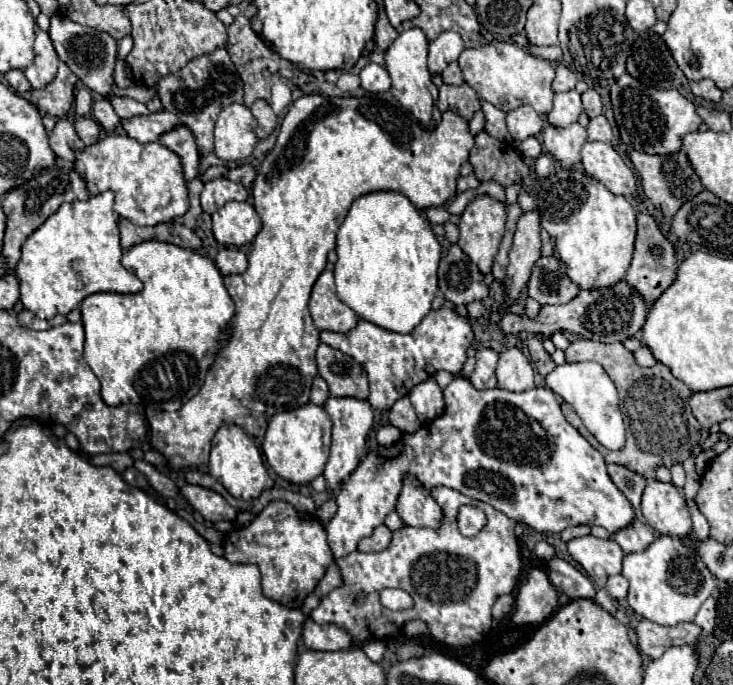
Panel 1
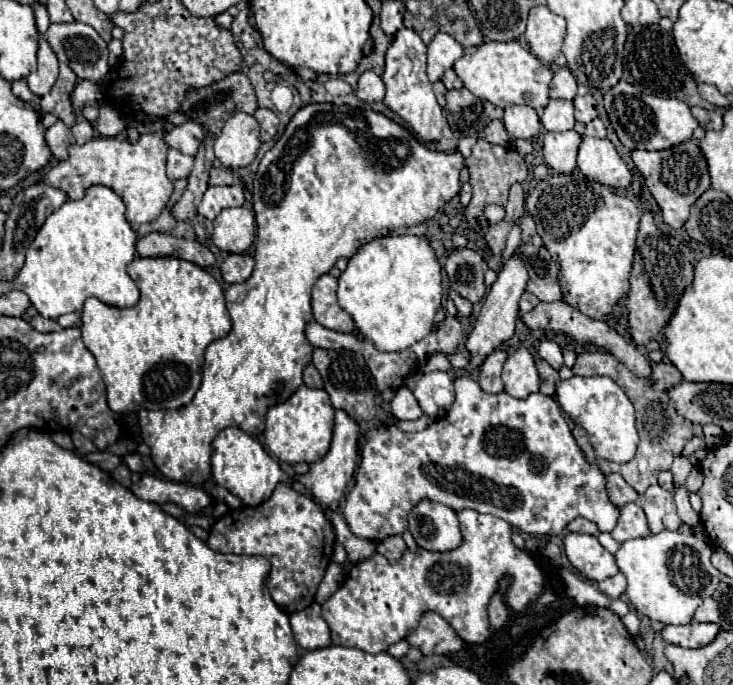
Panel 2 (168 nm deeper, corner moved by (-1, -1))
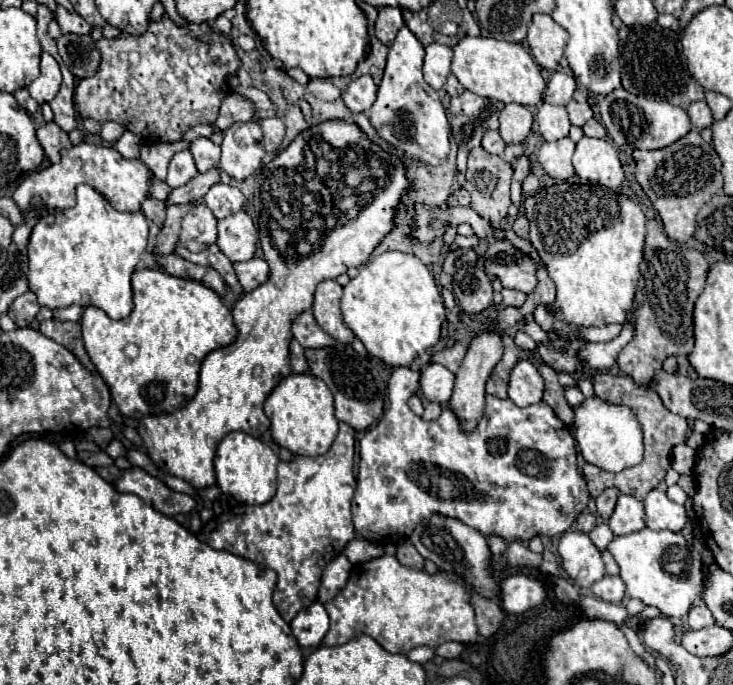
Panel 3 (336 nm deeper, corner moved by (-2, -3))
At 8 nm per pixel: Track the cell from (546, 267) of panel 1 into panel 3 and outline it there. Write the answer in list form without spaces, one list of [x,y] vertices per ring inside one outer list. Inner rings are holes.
[[[494,241],[480,257],[484,271],[500,279],[502,287],[532,293],[536,285],[536,265],[524,253],[518,253],[508,241]]]

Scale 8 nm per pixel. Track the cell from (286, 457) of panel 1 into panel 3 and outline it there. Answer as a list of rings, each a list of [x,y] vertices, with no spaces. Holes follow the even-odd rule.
[[[292,373],[284,377],[264,401],[264,413],[272,423],[274,441],[294,455],[322,455],[330,449],[338,433],[332,393],[326,383],[312,373]]]

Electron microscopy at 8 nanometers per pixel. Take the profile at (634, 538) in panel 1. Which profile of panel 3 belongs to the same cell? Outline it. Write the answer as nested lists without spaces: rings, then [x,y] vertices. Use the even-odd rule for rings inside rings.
[[[620,495],[616,501],[616,509],[608,521],[614,535],[626,535],[634,533],[638,529],[644,529],[644,505],[632,495]]]

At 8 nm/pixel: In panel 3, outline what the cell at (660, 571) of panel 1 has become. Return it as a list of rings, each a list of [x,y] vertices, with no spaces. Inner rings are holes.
[[[644,527],[642,531],[614,537],[606,549],[620,567],[620,577],[626,583],[626,597],[636,597],[646,605],[654,605],[670,619],[682,619],[702,595],[702,557],[690,547],[682,533],[652,531]]]

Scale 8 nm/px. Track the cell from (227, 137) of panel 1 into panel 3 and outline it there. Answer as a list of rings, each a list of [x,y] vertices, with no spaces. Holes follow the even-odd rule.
[[[234,123],[224,131],[224,141],[222,141],[222,159],[220,159],[220,169],[224,169],[232,179],[244,181],[246,177],[254,175],[262,167],[262,157],[266,155],[264,145],[262,145],[262,129],[258,123]]]

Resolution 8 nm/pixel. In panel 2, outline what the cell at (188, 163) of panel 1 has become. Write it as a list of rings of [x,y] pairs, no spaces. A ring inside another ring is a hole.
[[[169,149],[167,153],[167,175],[171,181],[177,181],[181,177],[187,177],[193,169],[193,157],[191,155],[183,155],[177,149]]]

